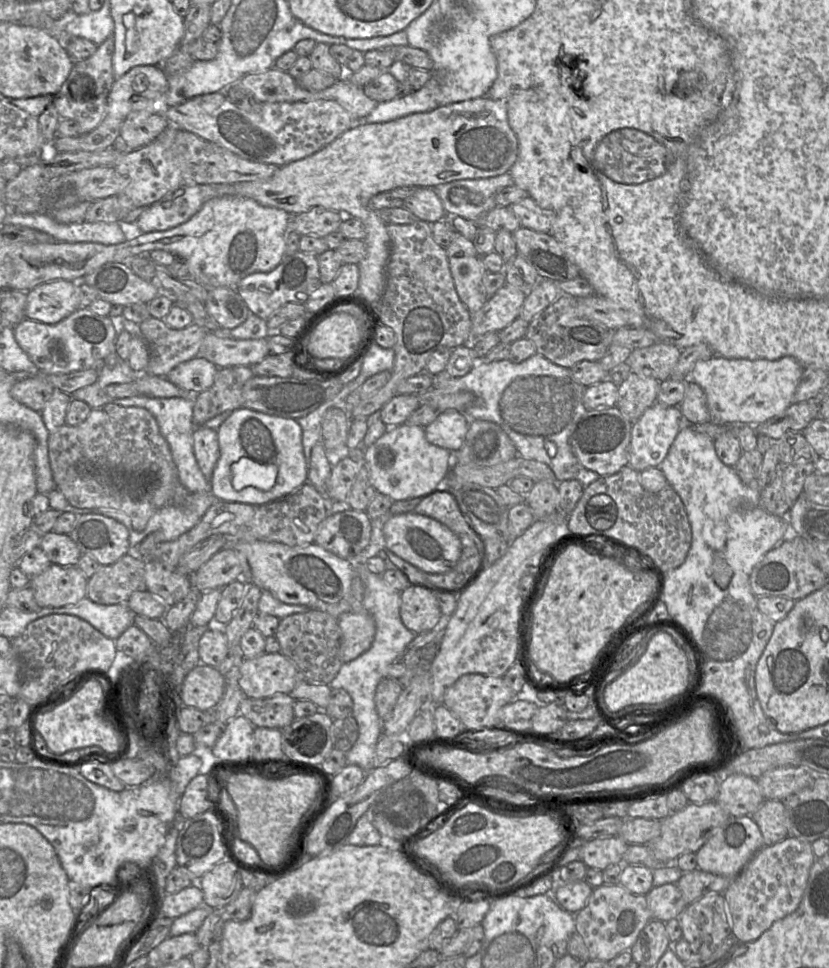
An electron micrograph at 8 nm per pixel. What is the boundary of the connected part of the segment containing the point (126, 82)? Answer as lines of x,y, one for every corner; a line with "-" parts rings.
160,65
133,67
116,79
108,96
107,112
126,118
136,111
164,114
169,108
169,81

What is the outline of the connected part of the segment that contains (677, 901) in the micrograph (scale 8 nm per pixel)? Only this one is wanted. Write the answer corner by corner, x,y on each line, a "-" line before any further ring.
676,883
653,886
645,896
652,919
664,923
677,918
687,906

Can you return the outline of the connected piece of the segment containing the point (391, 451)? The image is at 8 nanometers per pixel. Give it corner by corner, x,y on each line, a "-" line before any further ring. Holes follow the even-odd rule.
403,423
403,424
395,426
395,427
391,427
373,445
365,448
366,464
370,469
370,481
377,492
380,492
382,494
389,496
393,501
406,500
406,499
424,497
426,495
429,495
432,492
434,492
435,490
437,490
445,482
445,479
452,467
453,453
447,449
444,449
444,448
441,448
441,447
438,447
436,445
429,443
428,440
426,439
424,428
425,427
408,425
406,423
-
392,478
396,478
398,480
397,485
393,485
391,483

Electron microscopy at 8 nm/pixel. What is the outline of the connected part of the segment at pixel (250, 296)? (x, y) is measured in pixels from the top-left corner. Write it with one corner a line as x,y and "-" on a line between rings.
297,251
292,255
285,256
281,263
270,272
256,272
246,276
239,282
236,289
250,313
267,320
287,303
304,305
321,284
317,256

